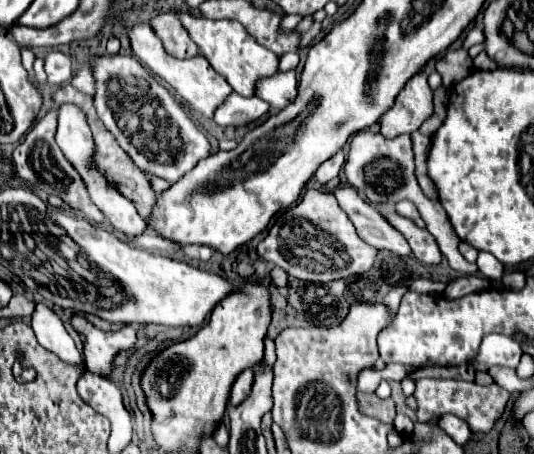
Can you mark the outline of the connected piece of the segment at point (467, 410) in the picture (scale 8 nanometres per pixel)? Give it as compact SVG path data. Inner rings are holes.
M420 379L416 383L414 397L418 403L416 415L418 415L420 423L428 423L432 417L442 417L446 413L452 413L452 415L464 419L470 425L472 433L486 433L502 417L506 403L510 399L510 393L496 383L482 387L478 383L454 381L454 379Z

